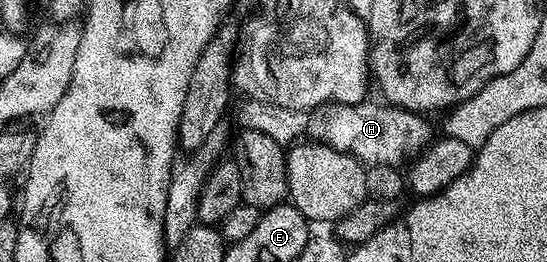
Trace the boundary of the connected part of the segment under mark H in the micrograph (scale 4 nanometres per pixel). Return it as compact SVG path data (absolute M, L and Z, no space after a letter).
M386 102L371 104L324 104L311 121L312 141L328 144L356 156L364 166L380 164L402 169L427 151L433 143L431 124L426 115L396 108Z

